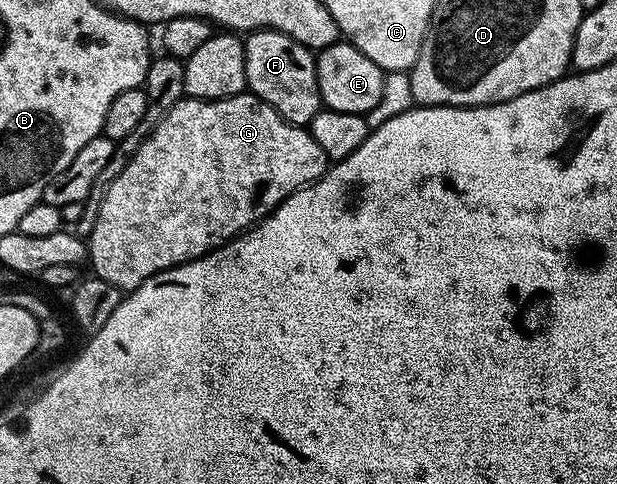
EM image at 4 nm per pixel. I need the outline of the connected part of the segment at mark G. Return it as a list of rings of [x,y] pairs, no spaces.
[[[244,92],[242,94],[234,94],[228,98],[189,98],[184,97],[183,101],[177,103],[175,107],[166,114],[161,120],[161,124],[157,124],[157,128],[154,132],[146,138],[141,144],[141,148],[137,148],[137,152],[131,155],[131,159],[127,162],[126,168],[121,172],[121,176],[117,176],[117,180],[113,180],[113,184],[109,184],[109,192],[105,192],[105,201],[101,204],[101,213],[97,215],[97,224],[93,228],[93,232],[89,236],[89,266],[92,266],[94,277],[105,280],[109,284],[113,284],[118,290],[124,292],[130,292],[136,290],[138,286],[145,280],[149,280],[153,275],[160,274],[162,270],[171,270],[175,266],[180,266],[183,262],[191,262],[195,258],[201,257],[203,254],[209,254],[212,250],[217,249],[219,246],[225,245],[230,242],[232,238],[248,231],[252,226],[263,221],[272,210],[276,210],[283,201],[285,201],[290,194],[297,192],[302,186],[308,186],[311,182],[317,181],[320,176],[329,168],[329,160],[325,156],[325,152],[321,152],[321,144],[317,144],[317,140],[313,140],[310,129],[294,126],[289,124],[283,119],[280,114],[274,110],[269,104],[265,104],[258,98],[257,95],[250,92]]]

